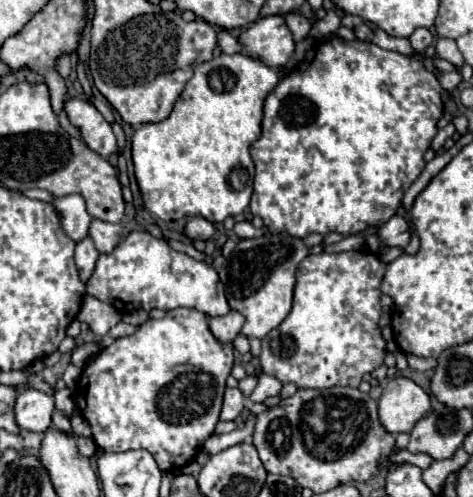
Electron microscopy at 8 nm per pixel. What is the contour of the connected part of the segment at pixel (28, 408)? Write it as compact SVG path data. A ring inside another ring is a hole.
M22 390L16 400L16 422L22 430L46 432L52 424L54 398L40 390Z

